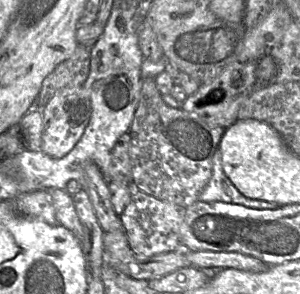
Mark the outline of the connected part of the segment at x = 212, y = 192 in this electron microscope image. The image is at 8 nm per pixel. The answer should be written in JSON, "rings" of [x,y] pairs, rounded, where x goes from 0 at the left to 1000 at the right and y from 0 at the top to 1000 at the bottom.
{"rings":[[[727,507],[707,534],[703,605],[663,663],[660,680],[673,687],[743,687],[867,714],[913,714],[933,701],[910,687],[830,677],[800,656],[750,595],[737,520]]]}

